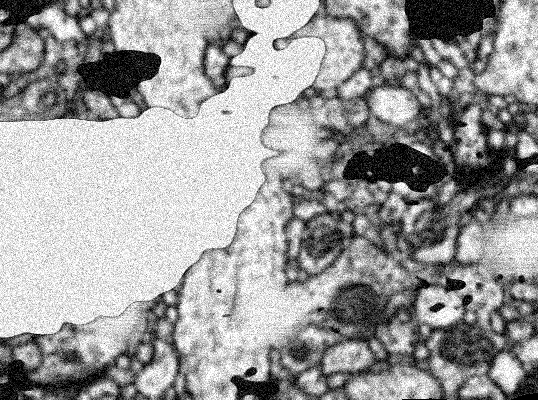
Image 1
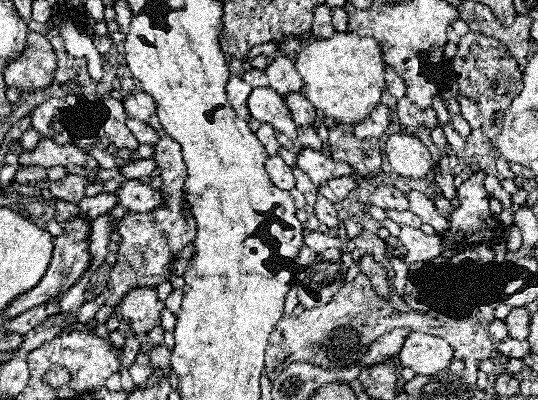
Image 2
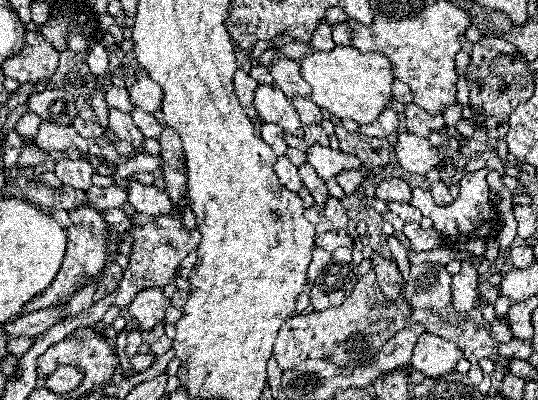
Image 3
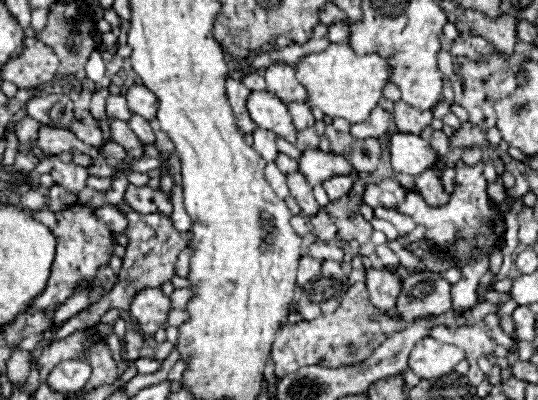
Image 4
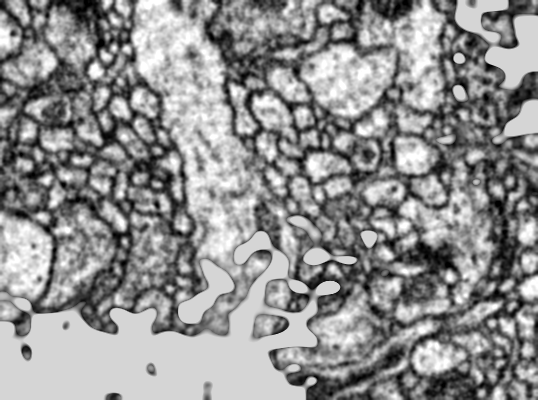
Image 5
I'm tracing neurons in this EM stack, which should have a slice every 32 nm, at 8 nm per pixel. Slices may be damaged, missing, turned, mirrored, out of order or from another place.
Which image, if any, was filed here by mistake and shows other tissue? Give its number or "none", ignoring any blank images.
none

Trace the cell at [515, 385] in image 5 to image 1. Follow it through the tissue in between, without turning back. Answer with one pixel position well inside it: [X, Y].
[520, 330]

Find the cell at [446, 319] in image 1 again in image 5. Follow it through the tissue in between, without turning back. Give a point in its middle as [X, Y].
[432, 357]

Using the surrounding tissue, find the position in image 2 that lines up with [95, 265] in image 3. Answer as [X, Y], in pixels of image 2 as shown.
[83, 268]

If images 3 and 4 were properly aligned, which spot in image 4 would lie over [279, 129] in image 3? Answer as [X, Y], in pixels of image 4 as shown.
[269, 134]

